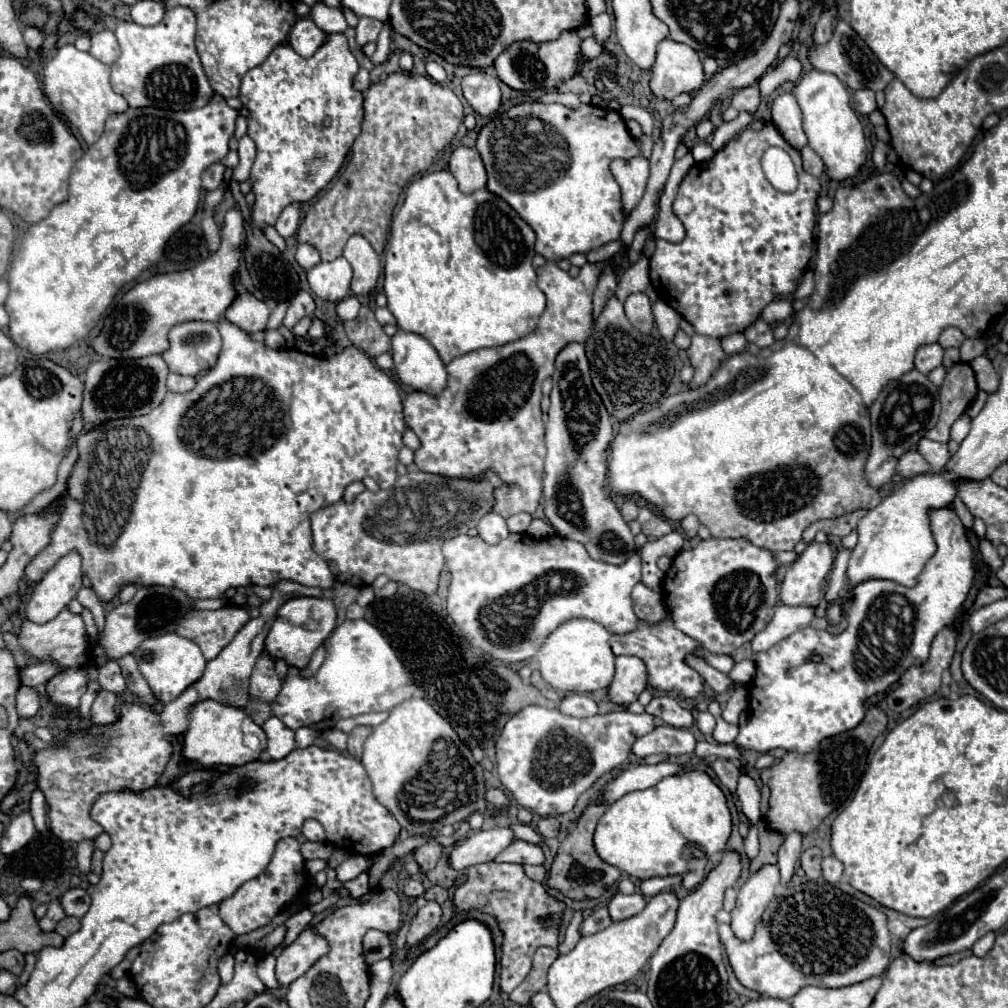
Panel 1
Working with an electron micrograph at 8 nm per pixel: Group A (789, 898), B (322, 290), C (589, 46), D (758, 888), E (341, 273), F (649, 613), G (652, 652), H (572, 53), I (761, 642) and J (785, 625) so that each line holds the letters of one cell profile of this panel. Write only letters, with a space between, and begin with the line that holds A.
A
B E
C
D
F
G
H
I J

